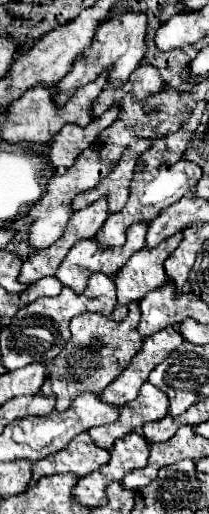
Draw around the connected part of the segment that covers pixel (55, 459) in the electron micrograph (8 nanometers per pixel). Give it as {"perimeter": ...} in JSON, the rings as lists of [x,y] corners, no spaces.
{"perimeter":[[[83,432],[81,436],[75,436],[61,452],[35,462],[33,480],[37,482],[43,476],[67,474],[67,472],[81,478],[107,462],[109,462],[109,450],[95,446],[93,440],[89,438],[89,434]]]}

